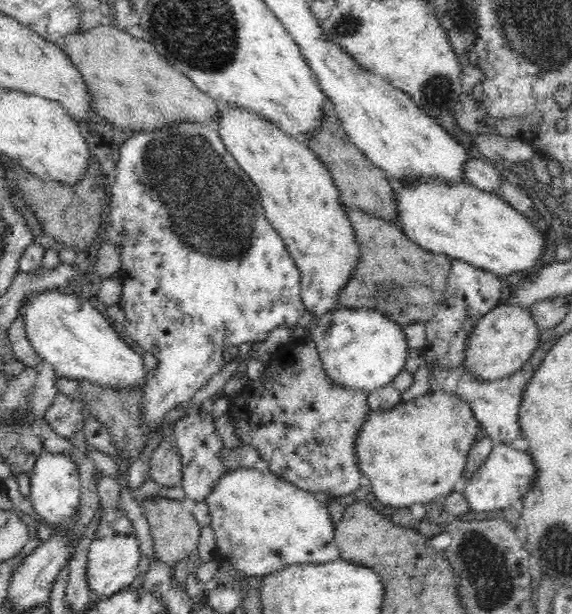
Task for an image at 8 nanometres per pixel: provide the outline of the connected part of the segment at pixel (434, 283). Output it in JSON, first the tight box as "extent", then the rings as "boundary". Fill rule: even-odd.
{"extent":[337,209,452,326],"boundary":[[[346,209],[346,212],[360,246],[360,261],[353,269],[352,279],[339,291],[337,306],[377,309],[402,326],[426,323],[433,318],[446,291],[452,259],[422,249],[406,237],[397,223],[375,218],[362,210]]]}

